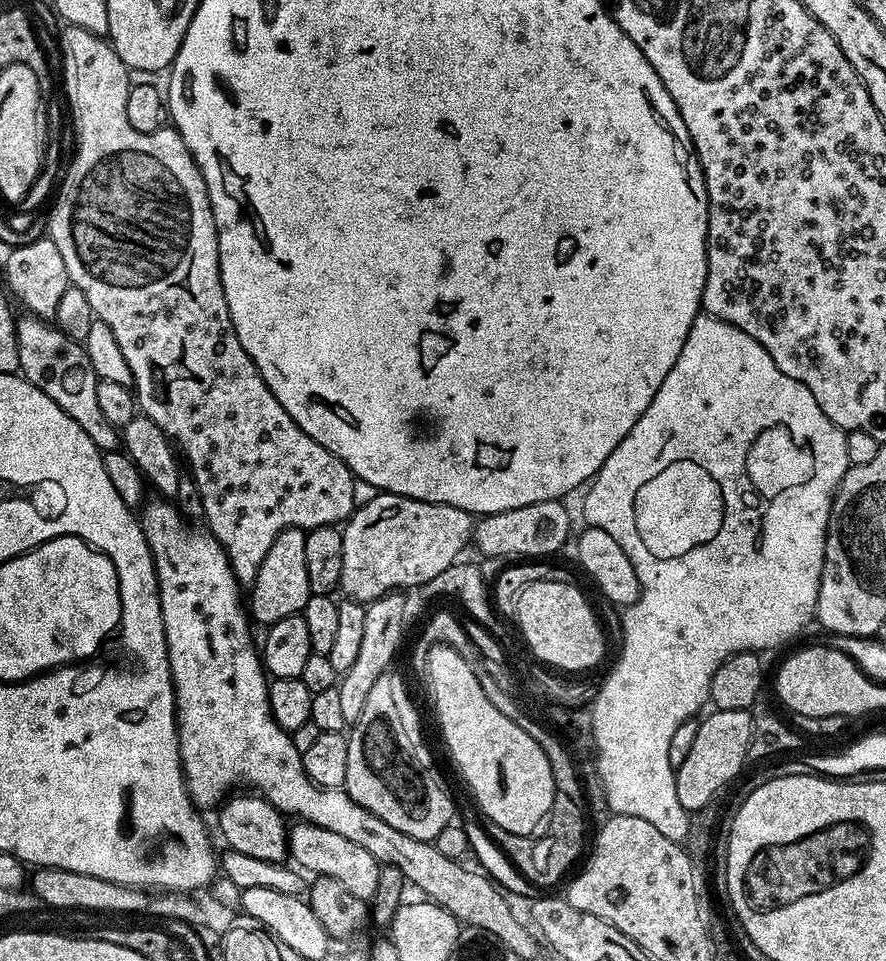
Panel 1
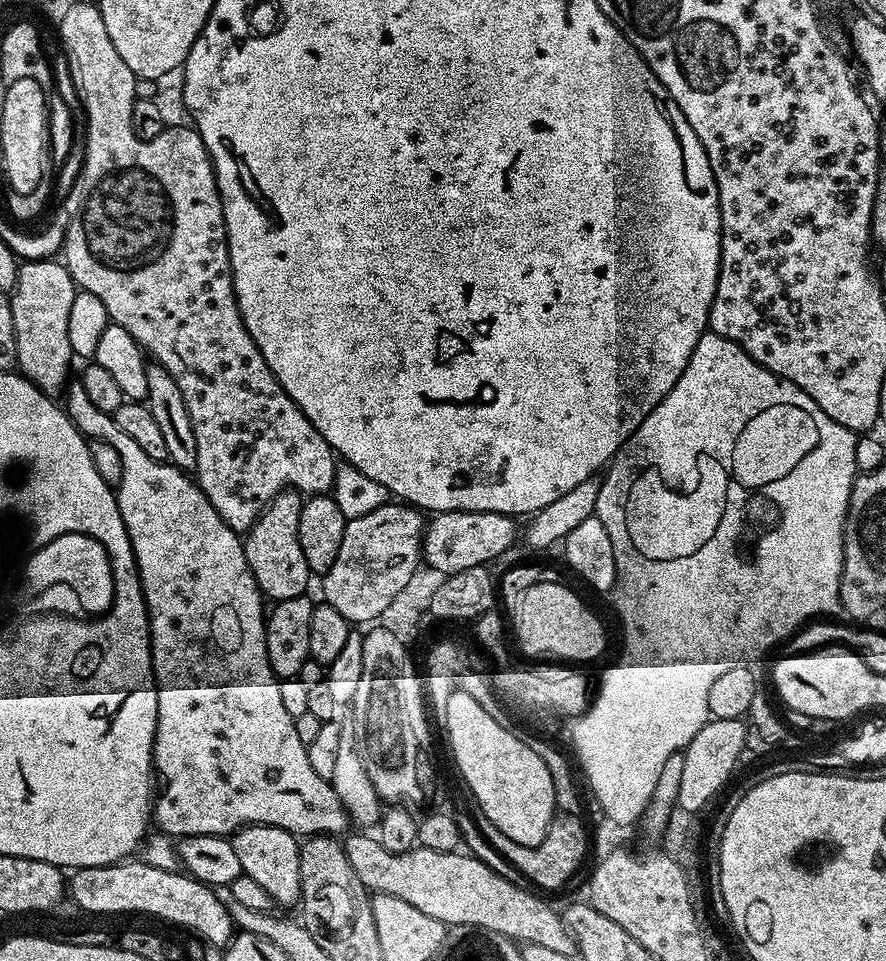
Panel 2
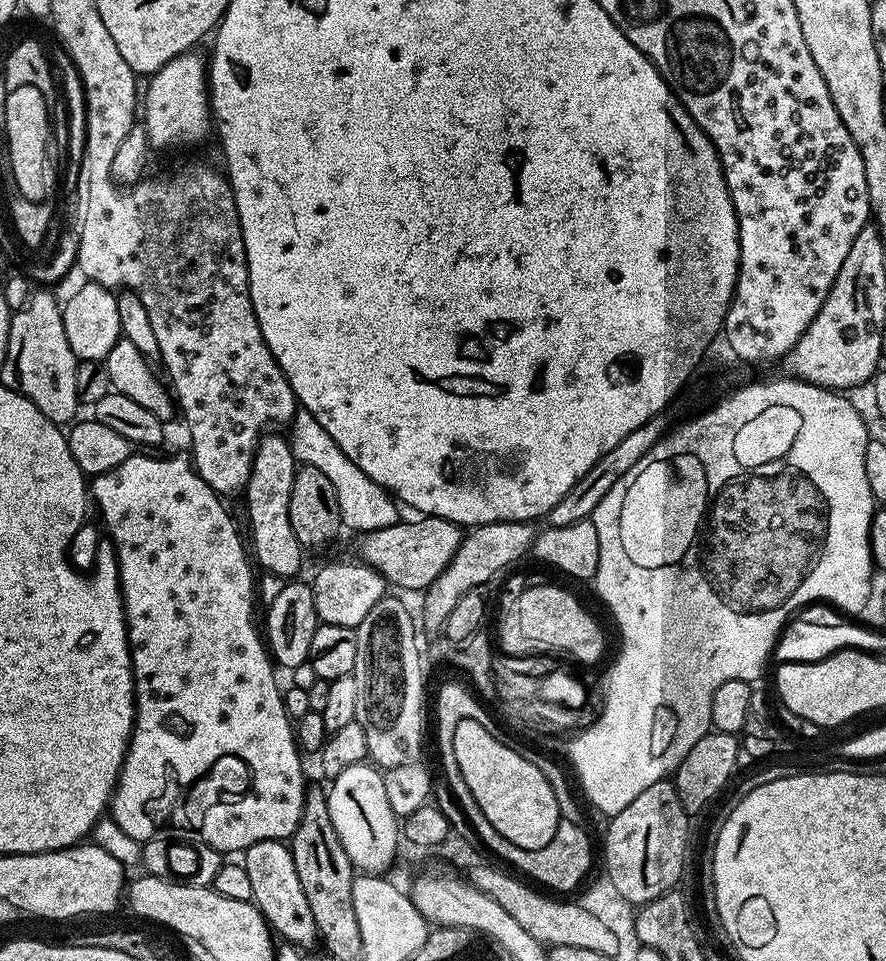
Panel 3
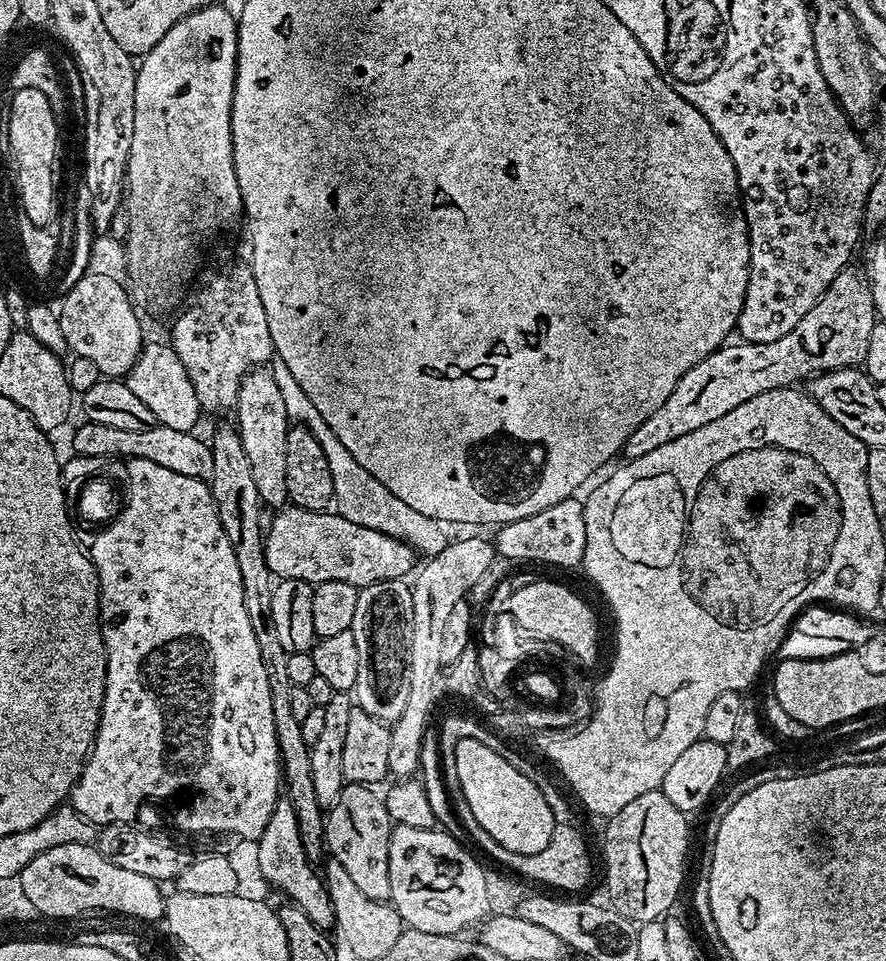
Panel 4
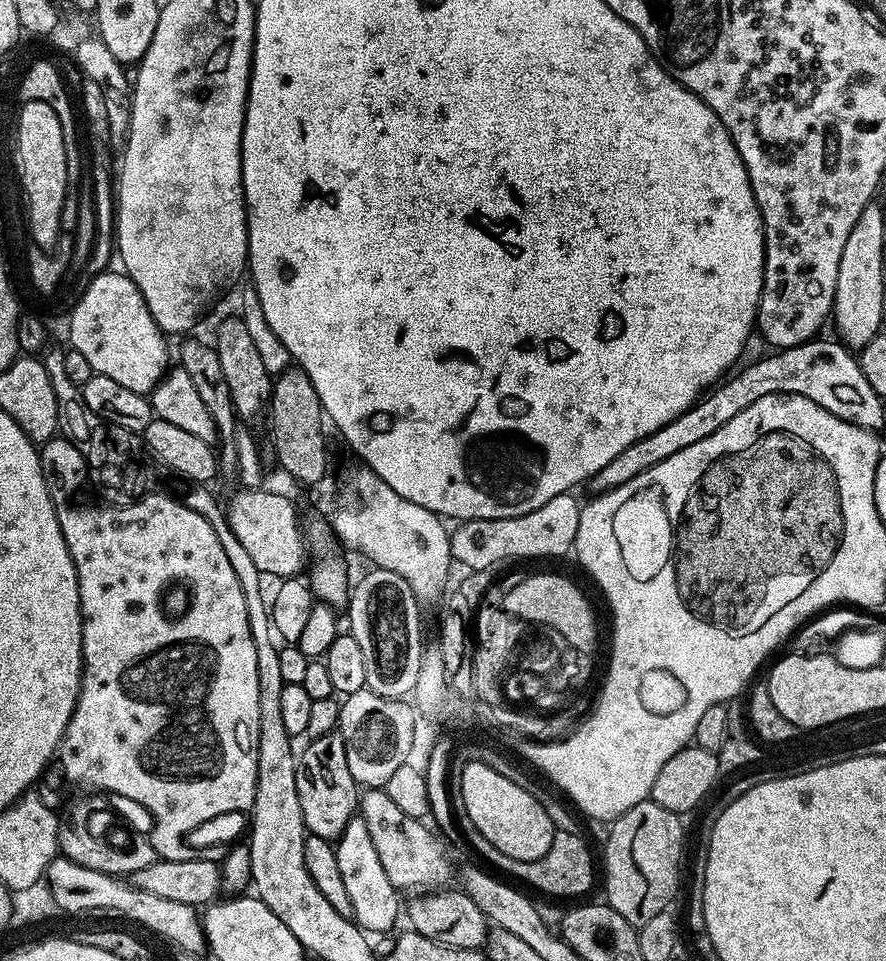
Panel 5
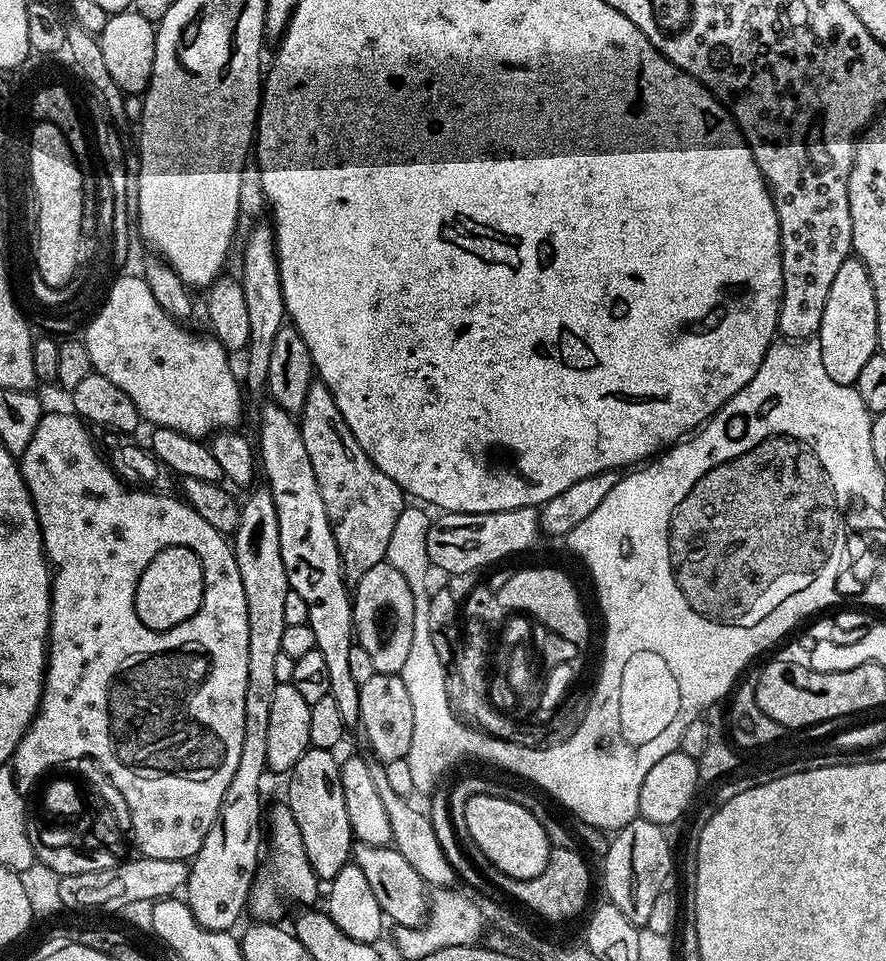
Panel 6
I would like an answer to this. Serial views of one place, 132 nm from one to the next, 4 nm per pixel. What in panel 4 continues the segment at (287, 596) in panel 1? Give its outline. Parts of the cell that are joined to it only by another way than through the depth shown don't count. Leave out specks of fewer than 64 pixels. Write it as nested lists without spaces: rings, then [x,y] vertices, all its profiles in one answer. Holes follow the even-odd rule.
[[[267,367],[254,368],[241,382],[234,407],[234,427],[240,431],[242,450],[246,450],[246,459],[250,461],[250,470],[254,473],[254,486],[258,486],[261,505],[279,510],[289,503],[286,490],[286,438],[290,421],[286,414],[286,405],[278,382],[274,382]]]

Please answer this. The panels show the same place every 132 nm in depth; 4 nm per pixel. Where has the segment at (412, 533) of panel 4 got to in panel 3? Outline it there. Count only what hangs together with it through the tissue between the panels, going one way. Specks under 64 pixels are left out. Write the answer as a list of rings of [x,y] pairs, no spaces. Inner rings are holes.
[[[303,410],[297,411],[290,423],[292,436],[290,443],[292,453],[295,454],[297,461],[313,464],[326,478],[330,478],[330,483],[334,486],[334,494],[338,494],[338,510],[340,511],[340,523],[345,529],[353,528],[357,534],[382,530],[386,526],[397,523],[401,519],[401,509],[397,501],[393,499],[387,488],[374,482],[326,434],[326,430],[319,424],[314,417]]]

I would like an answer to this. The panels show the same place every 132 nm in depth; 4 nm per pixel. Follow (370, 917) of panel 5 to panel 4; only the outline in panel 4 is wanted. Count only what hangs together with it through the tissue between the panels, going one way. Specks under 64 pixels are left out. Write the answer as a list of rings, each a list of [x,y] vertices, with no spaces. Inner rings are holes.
[[[348,784],[342,790],[335,804],[327,809],[324,821],[324,843],[326,852],[331,859],[342,862],[346,874],[357,884],[358,890],[366,894],[366,898],[384,902],[390,897],[390,874],[388,863],[390,862],[390,834],[394,827],[390,814],[386,814],[386,806],[379,795],[375,796],[371,787],[363,784]]]

